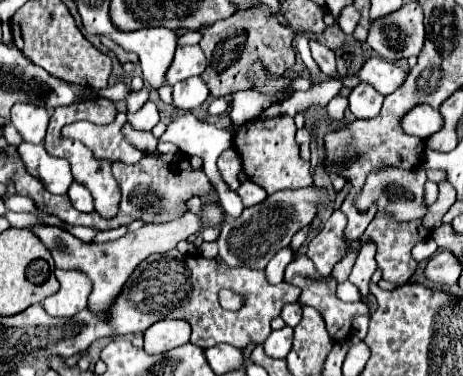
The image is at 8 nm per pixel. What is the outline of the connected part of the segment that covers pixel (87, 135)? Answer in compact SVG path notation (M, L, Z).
M119 113L111 125L95 125L89 121L77 121L63 129L67 139L77 139L85 143L95 157L123 163L137 163L143 157L143 151L129 145L123 137L123 127L127 123L127 113Z

